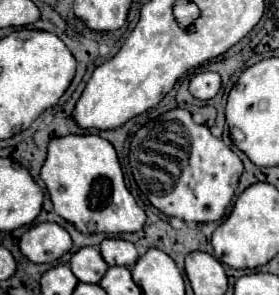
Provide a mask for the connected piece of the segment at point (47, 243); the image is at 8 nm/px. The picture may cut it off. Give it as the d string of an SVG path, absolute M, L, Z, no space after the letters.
M43 222L29 228L19 242L21 252L37 264L51 264L59 260L71 250L71 246L69 232L55 222Z

